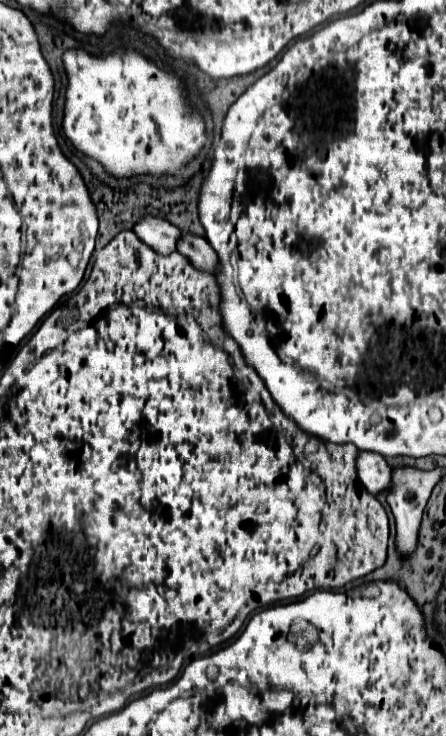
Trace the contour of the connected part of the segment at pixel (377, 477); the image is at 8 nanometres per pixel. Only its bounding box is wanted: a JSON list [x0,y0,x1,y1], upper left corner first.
[356,450,390,494]

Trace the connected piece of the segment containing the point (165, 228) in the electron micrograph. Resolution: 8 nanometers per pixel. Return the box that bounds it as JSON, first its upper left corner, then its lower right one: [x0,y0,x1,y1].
[134,216,180,256]

